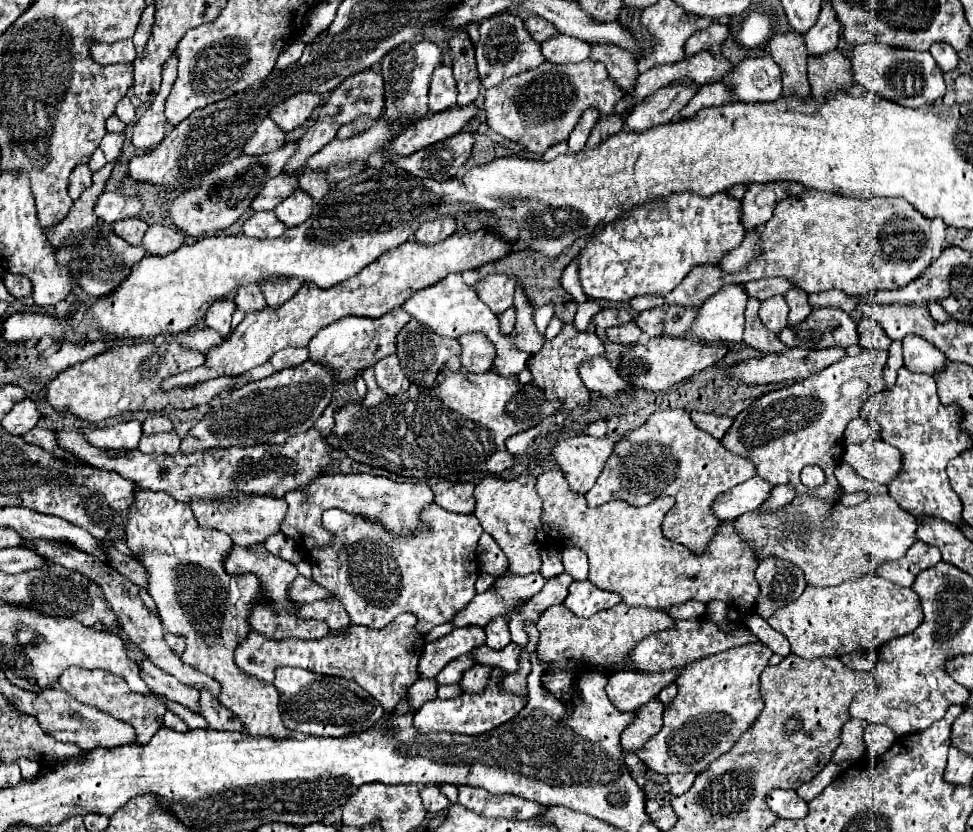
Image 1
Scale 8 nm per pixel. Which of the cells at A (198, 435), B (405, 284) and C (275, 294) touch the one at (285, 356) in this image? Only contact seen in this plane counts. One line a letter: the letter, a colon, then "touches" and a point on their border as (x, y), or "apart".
A: touches (292, 367)
B: touches (284, 349)
C: apart

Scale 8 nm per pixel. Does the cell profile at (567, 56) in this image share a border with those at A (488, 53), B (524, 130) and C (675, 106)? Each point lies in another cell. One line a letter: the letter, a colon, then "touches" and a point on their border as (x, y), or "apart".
A: touches (541, 52)
B: touches (565, 63)
C: apart

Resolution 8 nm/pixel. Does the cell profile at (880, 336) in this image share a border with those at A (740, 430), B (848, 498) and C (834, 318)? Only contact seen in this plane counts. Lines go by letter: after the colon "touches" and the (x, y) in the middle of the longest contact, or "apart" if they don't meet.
A: touches (875, 348)
B: apart
C: touches (857, 333)

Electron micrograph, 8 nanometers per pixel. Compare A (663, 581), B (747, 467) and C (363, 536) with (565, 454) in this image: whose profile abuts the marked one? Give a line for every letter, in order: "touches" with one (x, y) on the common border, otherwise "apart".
A: touches (568, 483)
B: touches (603, 467)
C: apart

